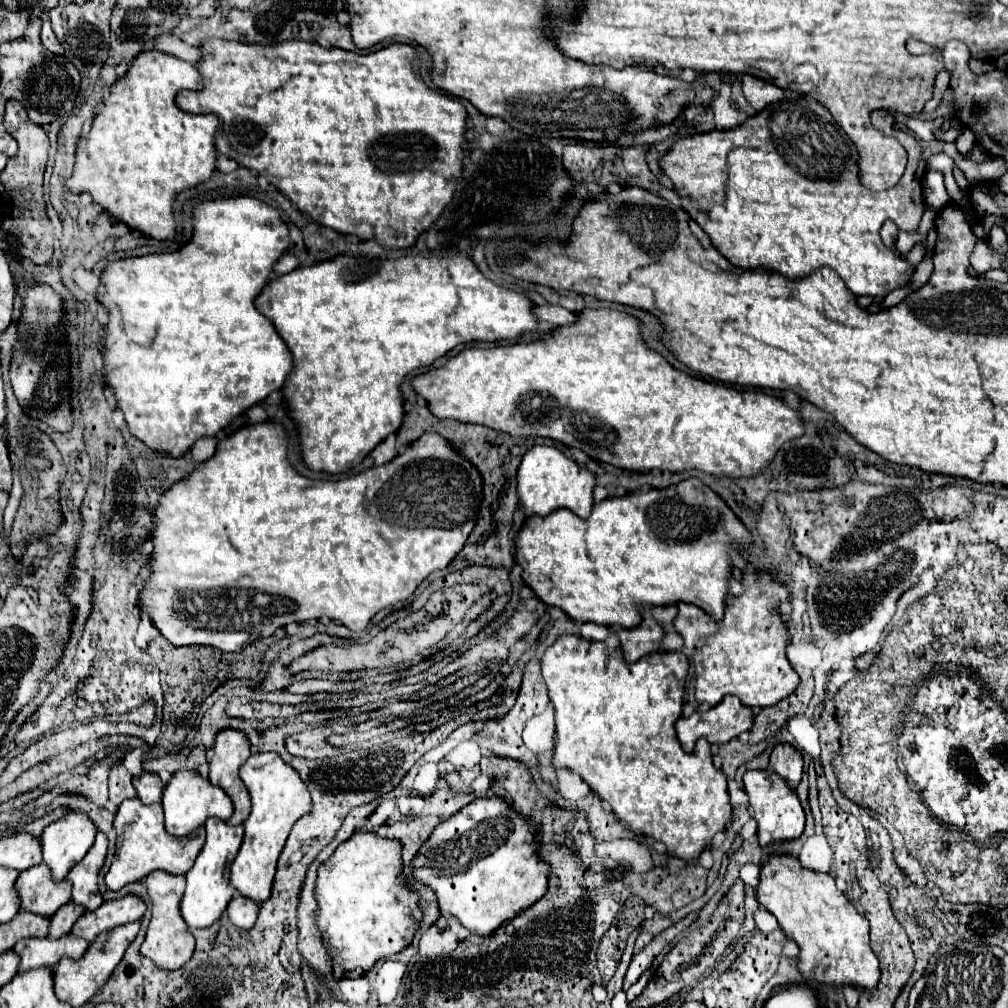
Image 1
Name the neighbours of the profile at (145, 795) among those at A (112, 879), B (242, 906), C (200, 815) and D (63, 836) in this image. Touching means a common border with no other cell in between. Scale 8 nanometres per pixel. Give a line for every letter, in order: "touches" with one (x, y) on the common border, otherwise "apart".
A: touches (147, 804)
B: apart
C: touches (162, 794)
D: apart

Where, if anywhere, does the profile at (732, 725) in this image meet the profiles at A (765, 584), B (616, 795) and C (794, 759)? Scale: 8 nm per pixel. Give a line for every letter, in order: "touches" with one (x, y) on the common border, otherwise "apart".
A: touches (732, 695)
B: touches (680, 743)
C: apart

